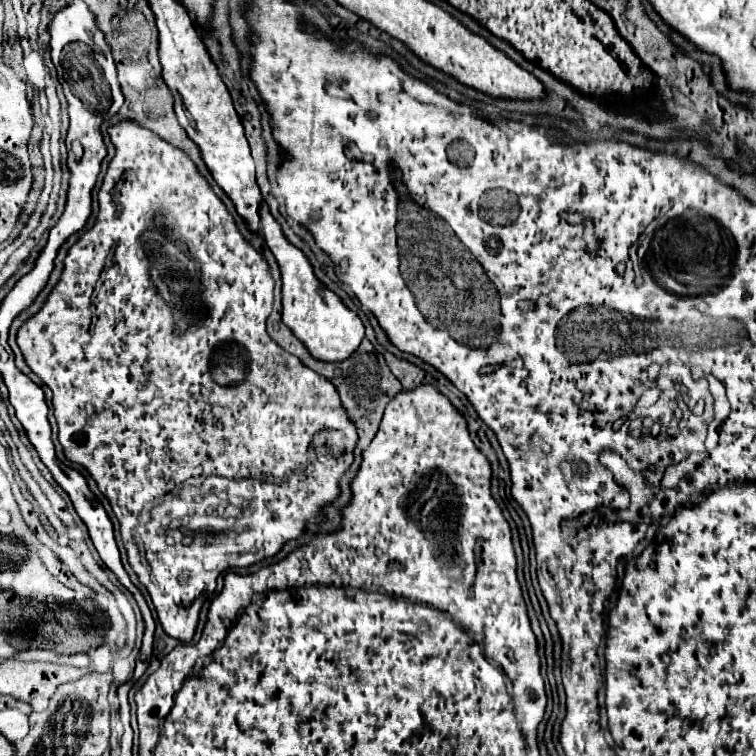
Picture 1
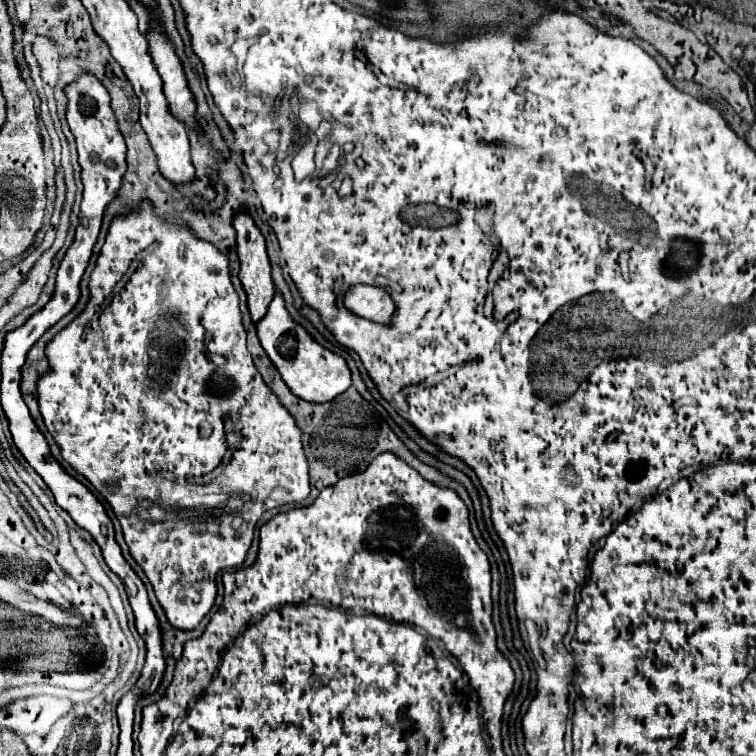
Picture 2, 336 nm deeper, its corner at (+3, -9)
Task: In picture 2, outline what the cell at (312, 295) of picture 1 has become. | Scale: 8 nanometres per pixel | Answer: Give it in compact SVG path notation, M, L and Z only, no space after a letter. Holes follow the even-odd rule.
M275 291L275 297L263 315L263 319L257 323L257 335L261 341L261 347L277 367L277 371L283 375L283 381L289 385L289 389L313 403L325 403L341 395L351 385L351 371L347 367L347 361L319 345L303 325L299 325L287 311L281 291Z

